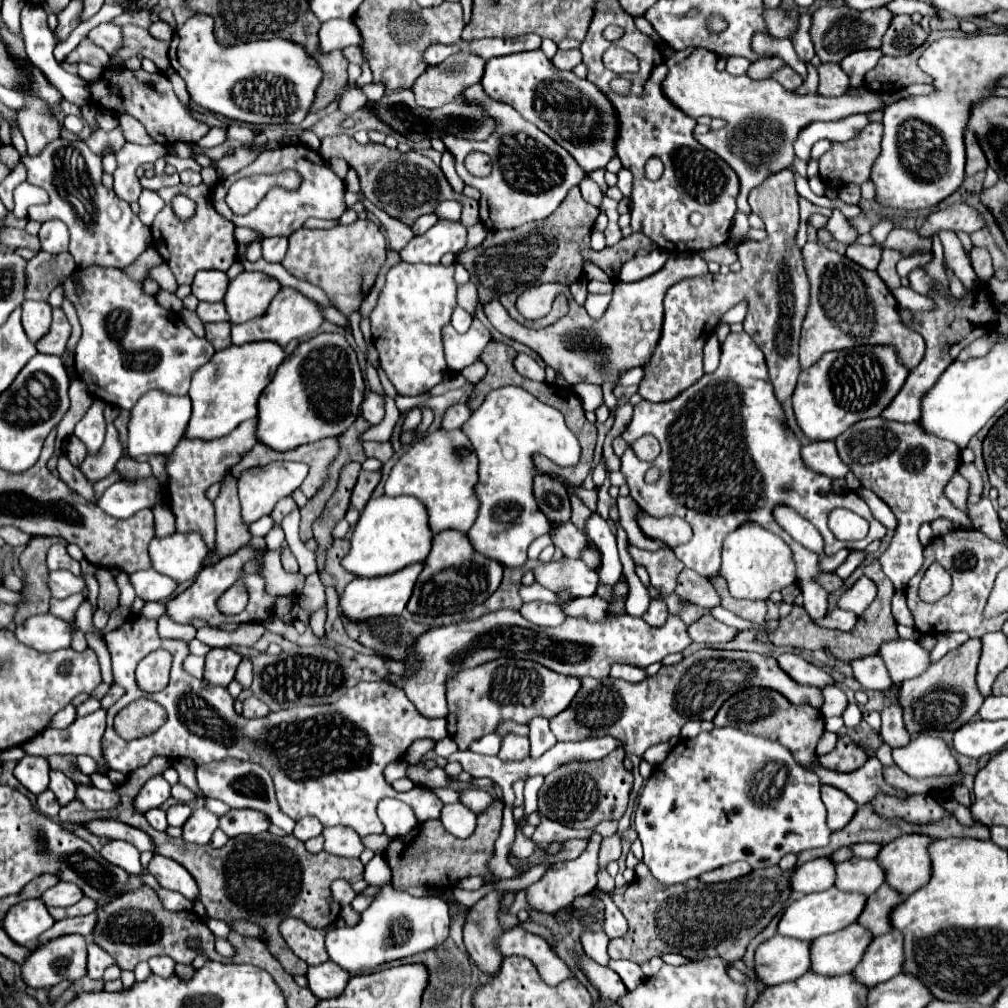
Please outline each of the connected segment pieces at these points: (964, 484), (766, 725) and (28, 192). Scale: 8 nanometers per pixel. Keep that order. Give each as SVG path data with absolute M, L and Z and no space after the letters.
M955 472L955 476L951 478L951 482L945 486L945 494L949 496L949 500L953 500L953 504L961 510L965 510L967 504L967 496L969 496L969 482Z
M747 688L739 694L733 694L717 712L717 716L713 718L715 726L731 726L731 728L739 728L745 730L749 734L755 736L763 736L767 740L779 742L781 746L785 746L793 758L797 760L797 764L801 766L809 766L809 762L815 758L815 746L817 740L821 738L821 734L825 732L823 726L823 716L819 710L803 704L803 706L793 706L785 696L781 696L775 690L769 688Z
M27 182L21 184L21 190L15 190L15 210L13 214L17 218L27 218L27 208L33 204L47 204L49 194L37 186L31 186Z

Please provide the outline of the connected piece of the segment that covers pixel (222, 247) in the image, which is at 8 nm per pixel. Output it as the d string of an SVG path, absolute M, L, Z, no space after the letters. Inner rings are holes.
M179 184L171 188L159 188L157 194L165 200L165 208L155 216L150 227L151 234L155 241L153 242L155 248L163 256L171 272L175 274L177 284L191 284L199 270L214 269L223 270L223 272L229 270L229 266L237 260L237 240L233 236L235 226L229 220L221 218L221 214L213 208L207 188L203 184L201 186ZM175 194L185 194L197 202L197 214L189 222L181 222L173 216L169 202Z

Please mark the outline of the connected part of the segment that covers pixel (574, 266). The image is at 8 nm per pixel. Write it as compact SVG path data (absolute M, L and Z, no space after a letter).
M575 186L549 218L529 222L513 230L491 230L481 246L461 254L461 264L469 270L471 282L479 290L479 302L487 304L491 300L499 300L517 322L529 328L545 328L553 324L553 318L547 316L541 320L525 320L517 312L515 300L531 284L563 280L571 284L581 278L583 262L591 256L589 234L597 216L599 210L585 202L579 188Z

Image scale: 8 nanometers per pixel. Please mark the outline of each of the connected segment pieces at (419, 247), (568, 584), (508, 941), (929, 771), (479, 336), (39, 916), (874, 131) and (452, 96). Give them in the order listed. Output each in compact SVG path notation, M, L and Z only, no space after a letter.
M439 220L423 236L415 236L399 254L409 264L439 264L445 252L459 252L467 244L467 230L461 222Z
M561 558L557 562L539 564L533 572L535 572L535 580L541 586L549 590L567 588L575 598L593 596L599 582L597 572L589 570L581 560Z
M521 928L503 930L495 948L499 950L501 956L529 958L535 964L541 980L547 982L549 986L559 984L567 978L575 978L571 968L549 948L549 944L545 944L545 940L525 932Z
M927 732L913 736L903 748L893 748L893 760L905 774L913 778L959 772L959 764L953 758L947 742Z
M479 320L472 322L469 332L459 334L453 326L443 328L443 348L445 362L451 372L461 372L465 366L479 360L485 344L491 340L489 330Z
M37 898L15 904L3 920L3 930L13 942L29 946L39 934L49 930L53 924L55 920L49 916L45 904Z
M871 122L857 138L835 142L829 152L819 158L819 174L829 186L843 188L847 182L863 184L877 156L881 154L883 124Z
M461 52L449 56L443 64L427 68L423 76L417 78L415 92L417 106L425 110L441 108L447 102L461 98L463 90L481 80L483 60L471 52Z

